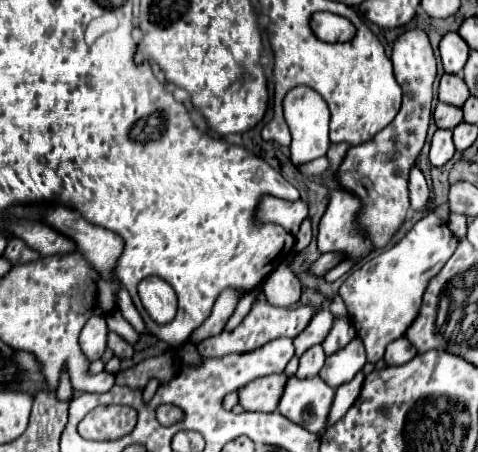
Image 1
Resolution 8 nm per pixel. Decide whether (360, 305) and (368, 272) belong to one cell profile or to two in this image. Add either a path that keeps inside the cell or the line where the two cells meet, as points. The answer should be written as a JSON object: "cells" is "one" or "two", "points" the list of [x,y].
{"cells":"one","points":[[362,283]]}

